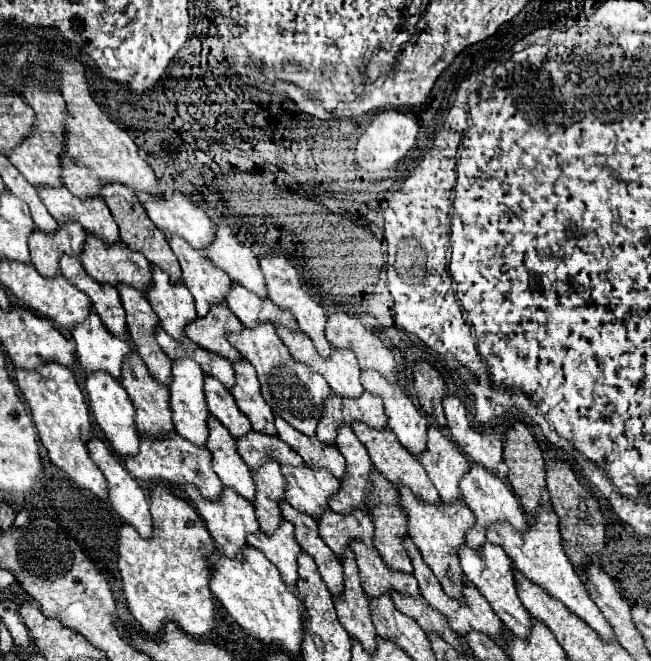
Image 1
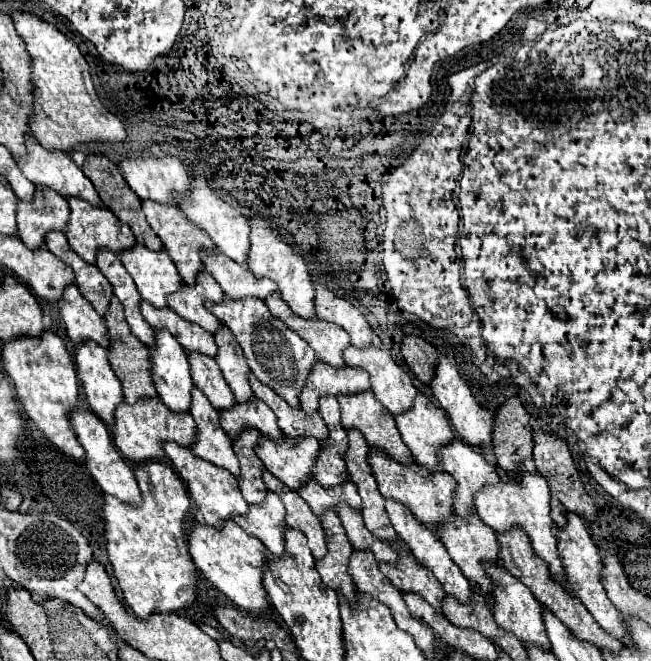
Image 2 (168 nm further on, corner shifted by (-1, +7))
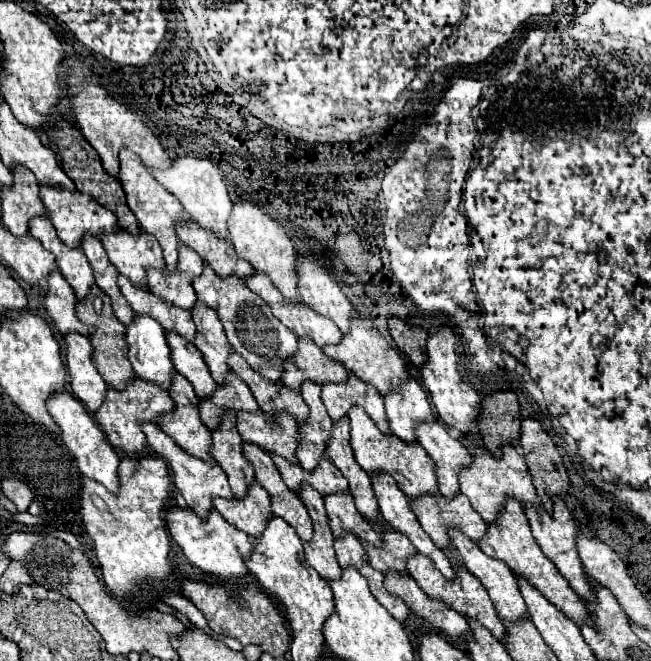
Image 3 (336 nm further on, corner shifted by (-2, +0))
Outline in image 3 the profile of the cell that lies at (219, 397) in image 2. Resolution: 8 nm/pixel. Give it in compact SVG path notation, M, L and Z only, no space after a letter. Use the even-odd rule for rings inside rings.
M168 332L168 346L172 348L174 368L194 386L196 396L202 400L210 398L216 392L218 384L212 380L204 356L198 352L198 348L186 340L180 340L176 332Z

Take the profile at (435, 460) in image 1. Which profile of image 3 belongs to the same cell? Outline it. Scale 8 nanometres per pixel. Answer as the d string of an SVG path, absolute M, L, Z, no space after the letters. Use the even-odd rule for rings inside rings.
M416 380L404 384L400 392L384 396L384 402L392 432L406 444L416 444L416 428L420 424L436 422L436 416L428 402L428 394Z

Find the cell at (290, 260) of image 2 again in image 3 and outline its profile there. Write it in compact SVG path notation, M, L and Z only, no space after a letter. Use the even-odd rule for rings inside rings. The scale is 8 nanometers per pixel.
M244 200L234 202L228 226L230 226L230 240L236 248L238 258L250 262L256 270L264 272L272 280L272 284L278 288L278 292L284 296L284 300L298 304L302 300L298 294L298 276L296 276L298 274L296 270L298 252L294 248L294 242L284 232L284 228L278 222L274 222L270 216L266 216L260 208Z

